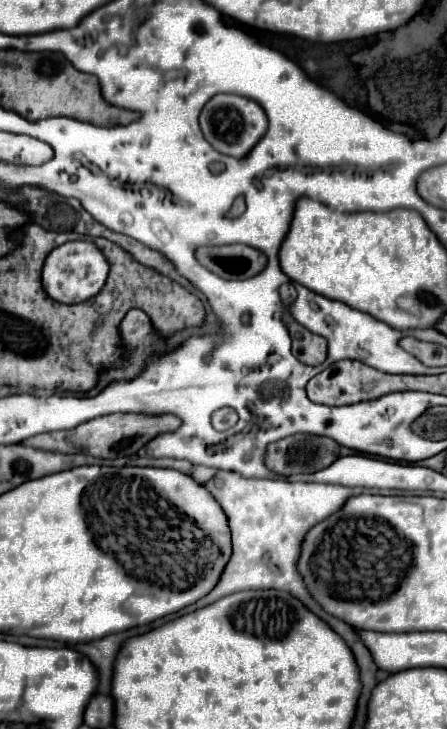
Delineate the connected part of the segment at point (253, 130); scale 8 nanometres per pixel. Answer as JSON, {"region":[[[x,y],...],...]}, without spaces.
{"region":[[[220,93],[214,95],[202,109],[200,113],[200,129],[206,137],[206,141],[220,153],[232,155],[232,157],[244,157],[266,133],[268,129],[268,119],[264,109],[248,99],[248,97],[238,97],[238,95],[228,95]]]}

